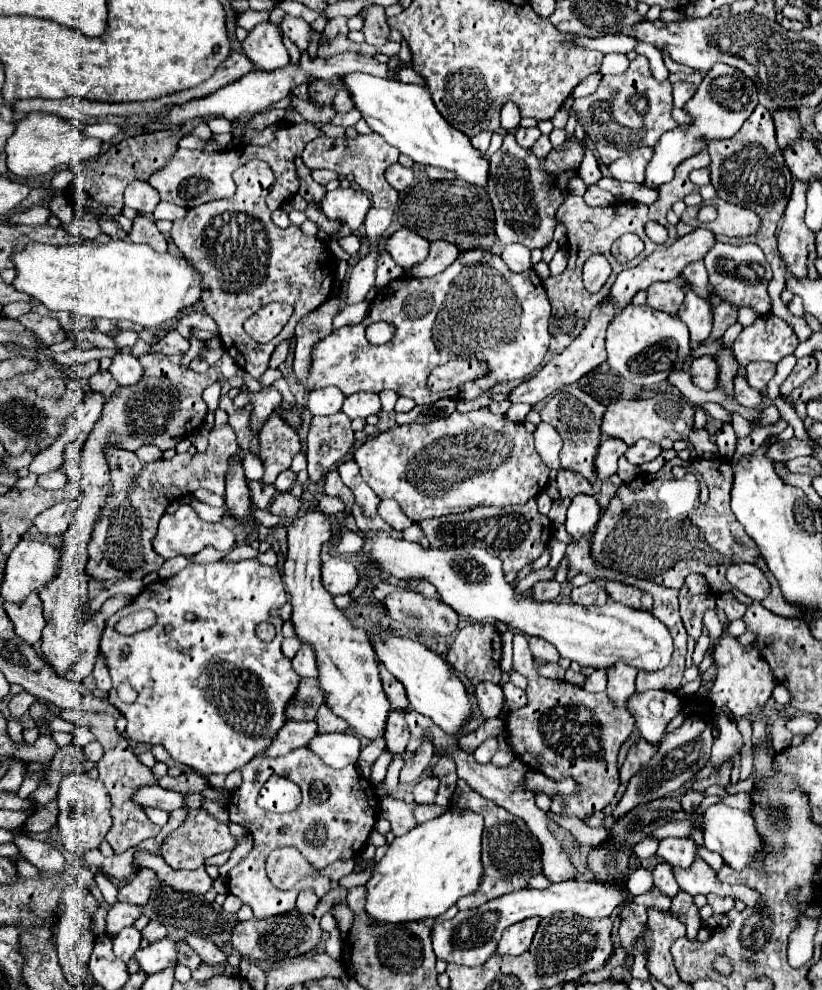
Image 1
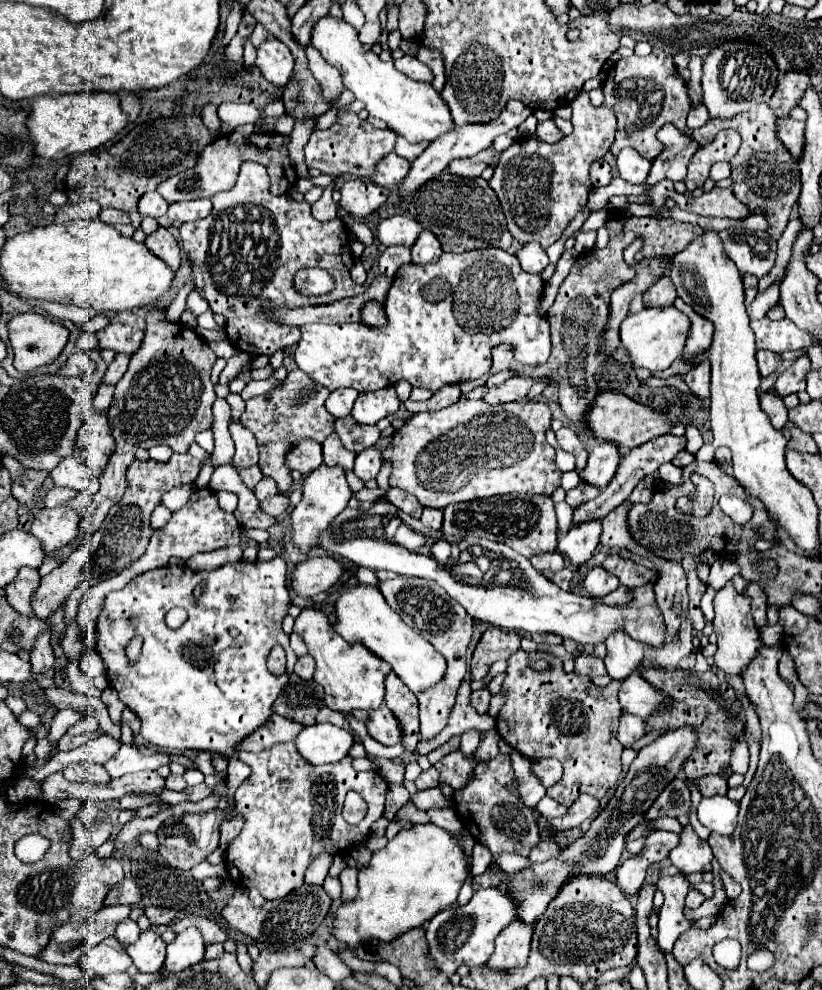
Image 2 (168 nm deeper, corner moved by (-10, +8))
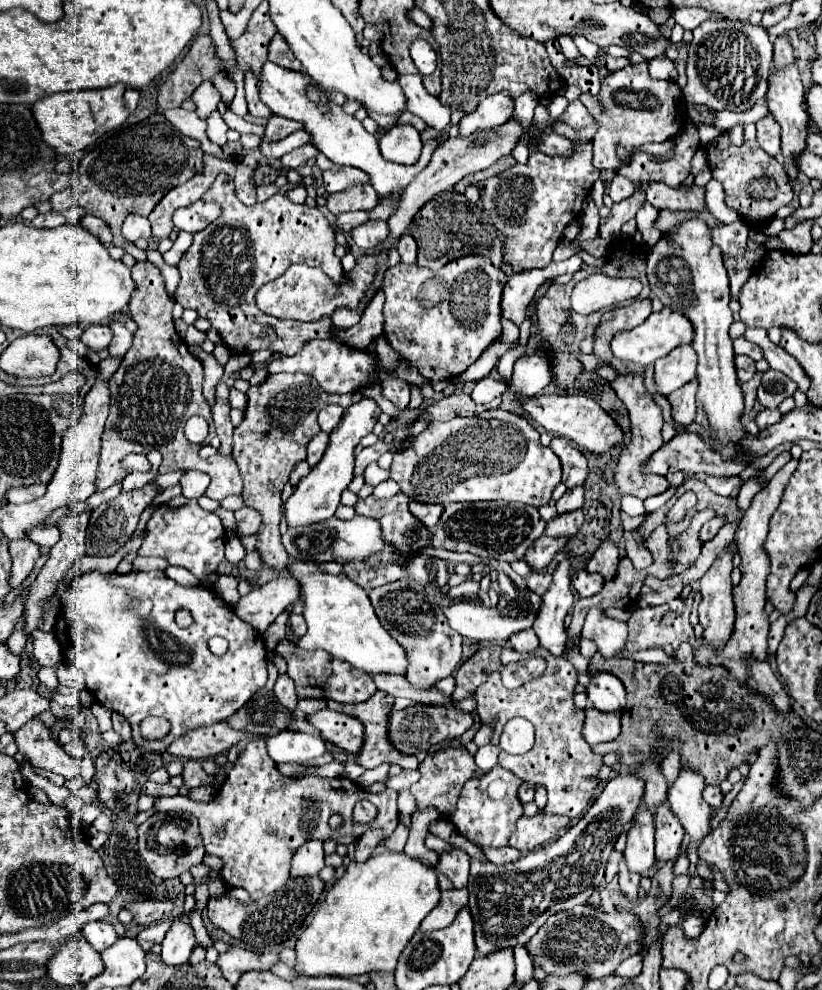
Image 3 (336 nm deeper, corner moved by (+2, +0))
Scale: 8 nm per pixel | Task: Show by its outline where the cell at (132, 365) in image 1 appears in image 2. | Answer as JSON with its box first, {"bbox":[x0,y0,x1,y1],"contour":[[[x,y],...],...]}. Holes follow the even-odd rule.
{"bbox":[96,322,142,354],"contour":[[[110,322],[106,328],[102,328],[96,336],[100,342],[100,348],[110,348],[114,352],[134,354],[142,342],[142,330],[122,324],[122,322]]]}

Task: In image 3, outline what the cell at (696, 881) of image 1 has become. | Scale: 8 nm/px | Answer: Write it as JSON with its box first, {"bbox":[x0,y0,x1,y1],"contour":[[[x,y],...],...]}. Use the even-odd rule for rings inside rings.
{"bbox":[654,806,684,862],"contour":[[[660,806],[654,816],[656,826],[656,860],[658,862],[670,862],[676,860],[682,840],[684,840],[684,828],[672,814],[668,806]]]}

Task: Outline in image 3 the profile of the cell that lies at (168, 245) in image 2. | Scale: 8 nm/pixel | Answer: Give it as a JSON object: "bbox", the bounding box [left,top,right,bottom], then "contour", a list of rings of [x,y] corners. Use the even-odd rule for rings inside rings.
{"bbox":[96,260,242,500],"contour":[[[148,260],[136,262],[132,268],[132,278],[136,282],[138,292],[134,292],[134,296],[128,304],[128,316],[138,324],[138,330],[134,332],[130,350],[122,358],[120,368],[116,370],[116,374],[110,378],[110,384],[108,384],[108,388],[110,388],[110,416],[106,420],[106,428],[102,434],[102,460],[100,460],[100,466],[96,472],[96,492],[110,488],[114,482],[124,478],[126,472],[120,466],[120,460],[124,454],[128,454],[128,452],[148,454],[150,450],[160,450],[164,460],[168,462],[168,464],[164,464],[164,460],[162,460],[160,470],[158,470],[160,474],[174,472],[174,470],[202,470],[212,478],[210,488],[206,490],[208,498],[224,500],[230,494],[242,494],[242,478],[238,476],[238,466],[204,464],[204,460],[198,456],[198,450],[202,448],[202,444],[192,444],[184,436],[184,426],[186,426],[188,418],[192,418],[196,414],[204,416],[210,424],[210,434],[206,440],[212,440],[216,436],[216,432],[214,432],[214,424],[212,424],[210,406],[206,404],[206,400],[202,396],[202,374],[204,374],[202,362],[188,350],[186,342],[182,340],[182,336],[174,328],[174,318],[172,318],[174,302],[166,294],[166,282],[164,282],[160,268],[156,268]]]}

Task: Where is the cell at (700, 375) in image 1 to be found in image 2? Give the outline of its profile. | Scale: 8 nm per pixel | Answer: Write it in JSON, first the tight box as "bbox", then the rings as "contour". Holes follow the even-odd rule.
{"bbox":[684,358,710,400],"contour":[[[704,358],[698,366],[694,366],[686,376],[684,382],[688,384],[690,392],[700,398],[706,400],[710,396],[710,362]]]}

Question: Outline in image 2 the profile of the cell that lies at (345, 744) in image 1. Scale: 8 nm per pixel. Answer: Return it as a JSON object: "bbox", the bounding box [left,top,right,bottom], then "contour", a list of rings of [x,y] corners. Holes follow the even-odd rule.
{"bbox":[294,724,354,764],"contour":[[[332,724],[304,726],[294,740],[298,754],[310,764],[330,764],[342,760],[352,742],[354,738],[350,730]]]}

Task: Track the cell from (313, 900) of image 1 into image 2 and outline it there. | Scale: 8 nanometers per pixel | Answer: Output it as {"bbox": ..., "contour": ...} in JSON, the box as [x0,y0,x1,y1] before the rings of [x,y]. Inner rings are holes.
{"bbox":[304,854,332,886],"contour":[[[318,854],[318,856],[310,862],[310,866],[308,866],[308,870],[306,870],[306,876],[304,876],[306,884],[322,886],[324,878],[328,876],[330,864],[332,864],[332,856],[330,856],[330,854]]]}

